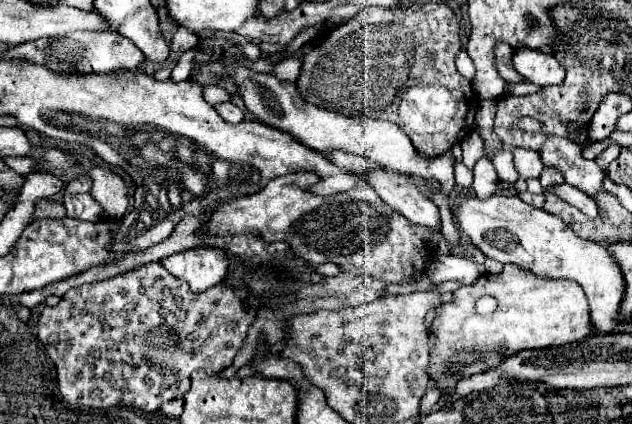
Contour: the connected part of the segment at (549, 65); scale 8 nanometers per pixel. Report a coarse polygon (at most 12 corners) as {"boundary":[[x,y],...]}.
{"boundary":[[513,51],[513,67],[539,87],[563,83],[565,69],[551,53]]}

